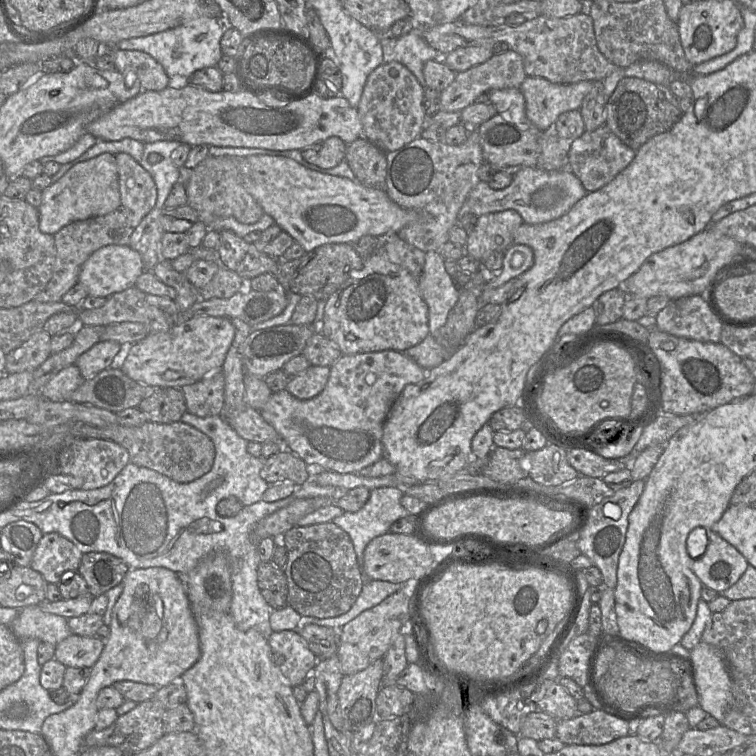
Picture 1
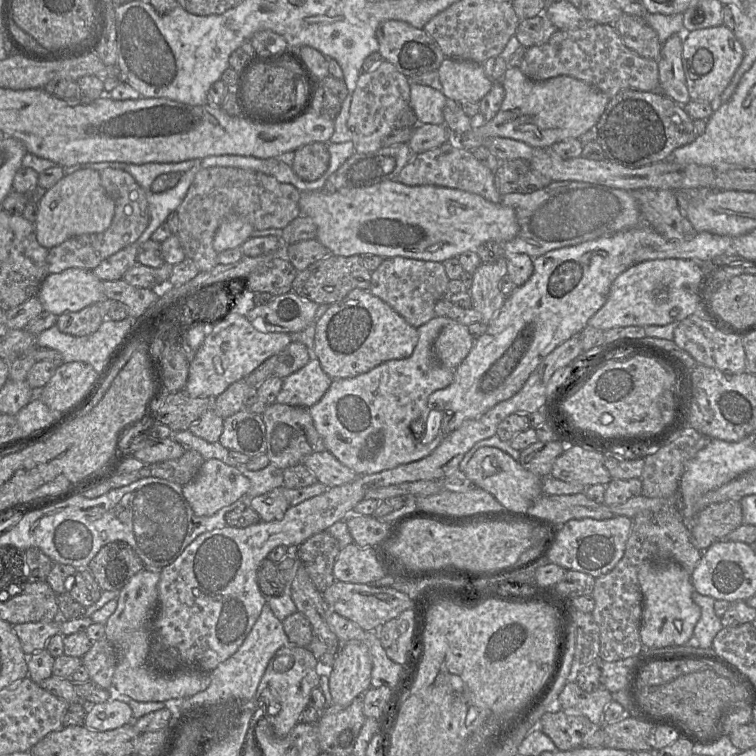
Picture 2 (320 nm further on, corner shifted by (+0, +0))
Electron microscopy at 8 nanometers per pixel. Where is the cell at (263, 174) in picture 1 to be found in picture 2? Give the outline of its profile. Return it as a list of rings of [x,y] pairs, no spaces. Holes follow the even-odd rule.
[[[395,180],[353,189],[341,189],[334,193],[320,191],[301,192],[299,199],[301,215],[310,217],[317,226],[318,240],[336,256],[364,256],[373,254],[383,259],[404,257],[409,259],[441,262],[458,258],[487,243],[505,243],[519,233],[515,210],[501,203],[494,204],[480,195],[459,189],[434,185],[408,186]]]

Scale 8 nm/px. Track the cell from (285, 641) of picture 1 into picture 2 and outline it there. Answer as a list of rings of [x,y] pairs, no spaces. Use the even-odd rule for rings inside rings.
[[[292,645],[280,648],[269,661],[254,698],[245,703],[246,708],[251,708],[251,719],[258,711],[258,699],[262,692],[265,689],[270,689],[275,699],[280,703],[281,710],[275,716],[266,714],[264,718],[268,721],[276,737],[287,737],[300,722],[301,713],[308,706],[312,690],[318,687],[321,674],[319,662],[307,647]]]

